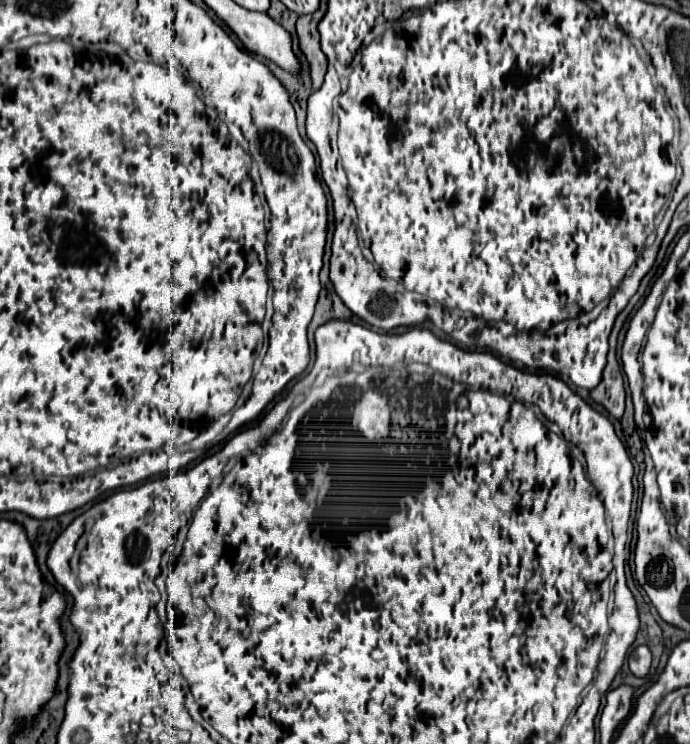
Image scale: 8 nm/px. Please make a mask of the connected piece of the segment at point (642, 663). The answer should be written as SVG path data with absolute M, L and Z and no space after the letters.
M636 646L628 658L628 666L634 676L646 676L650 670L650 662L652 662L652 656L648 646Z

